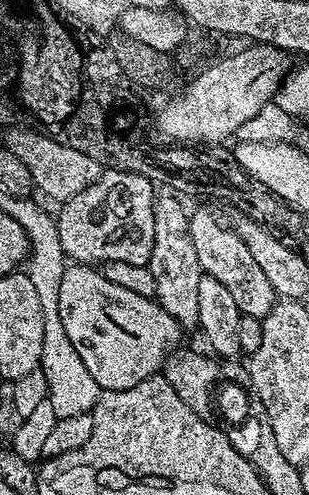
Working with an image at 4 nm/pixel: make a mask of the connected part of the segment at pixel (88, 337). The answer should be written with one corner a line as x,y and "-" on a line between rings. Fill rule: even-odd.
68,265
61,276
61,293
57,295
57,300
65,333
69,335
73,348
77,348
77,356
81,356
85,368
89,368
89,376
97,380
100,391
133,388
133,384
141,384
141,380
156,377
172,351
180,345
181,327
155,298
137,296
137,292
128,292
113,284
113,280
105,280
103,273
94,265

